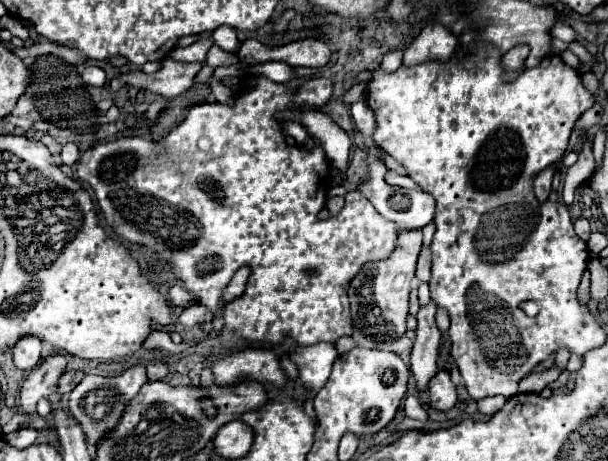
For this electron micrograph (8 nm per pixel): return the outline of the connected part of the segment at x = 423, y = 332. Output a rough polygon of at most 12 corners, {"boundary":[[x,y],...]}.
{"boundary":[[432,301],[420,307],[410,365],[416,391],[436,375],[442,333]]}

